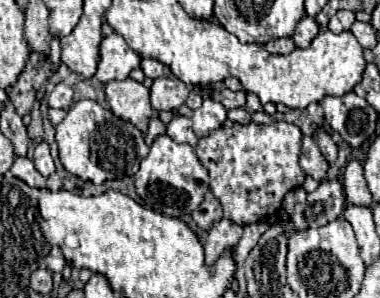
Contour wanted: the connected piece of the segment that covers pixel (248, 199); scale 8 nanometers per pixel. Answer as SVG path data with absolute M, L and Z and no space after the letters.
M273 122L271 126L261 124L229 124L219 130L215 130L211 136L201 138L197 144L197 156L203 162L203 166L209 170L211 176L211 192L219 198L223 206L223 216L233 220L239 226L247 226L253 222L259 222L261 218L269 218L281 208L283 196L289 190L295 190L303 184L305 174L299 166L301 156L301 130L295 124L289 122Z

